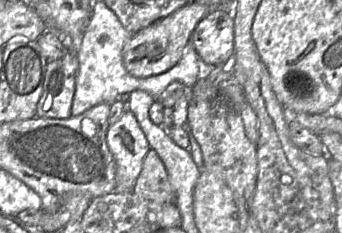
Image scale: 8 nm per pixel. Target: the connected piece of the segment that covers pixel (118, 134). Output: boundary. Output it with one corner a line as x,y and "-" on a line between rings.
126,110
119,120
109,127
106,140
116,162
114,192
133,191
144,158
151,149
135,115

